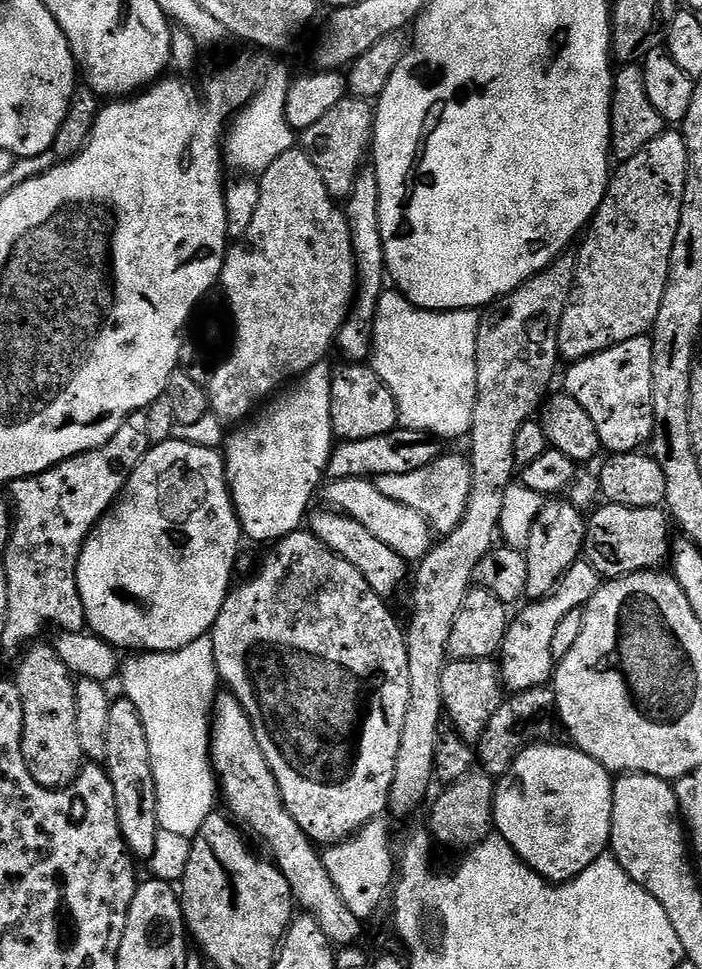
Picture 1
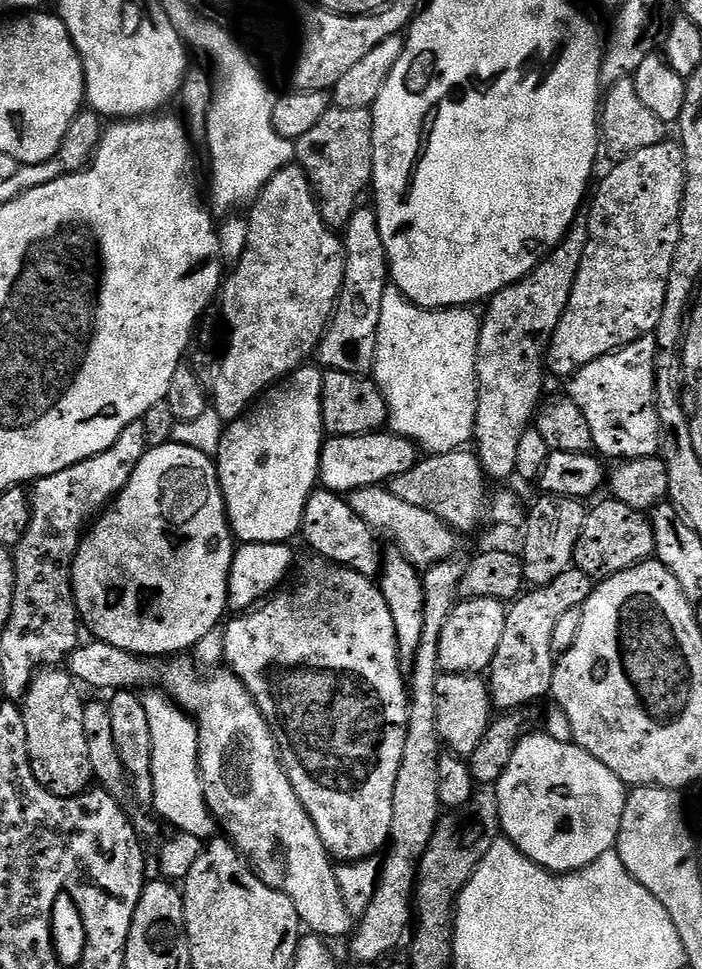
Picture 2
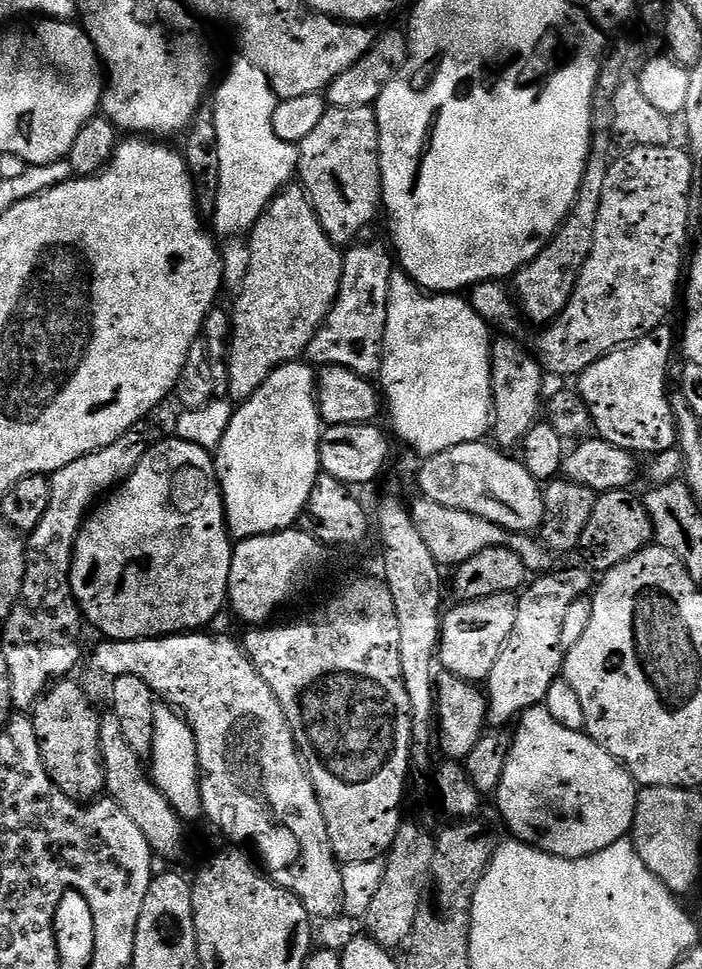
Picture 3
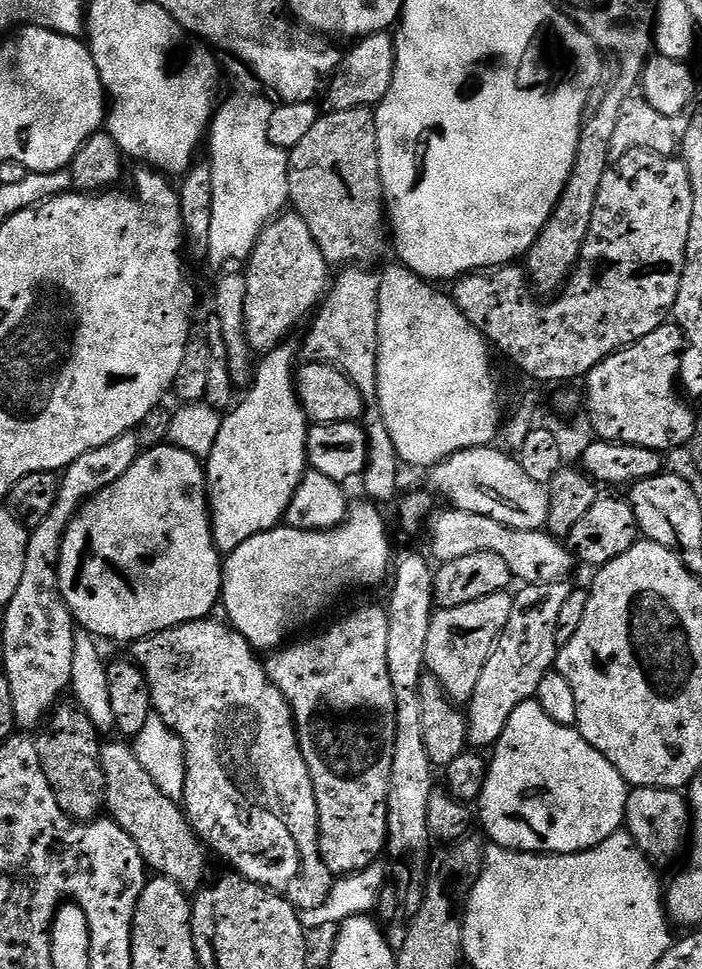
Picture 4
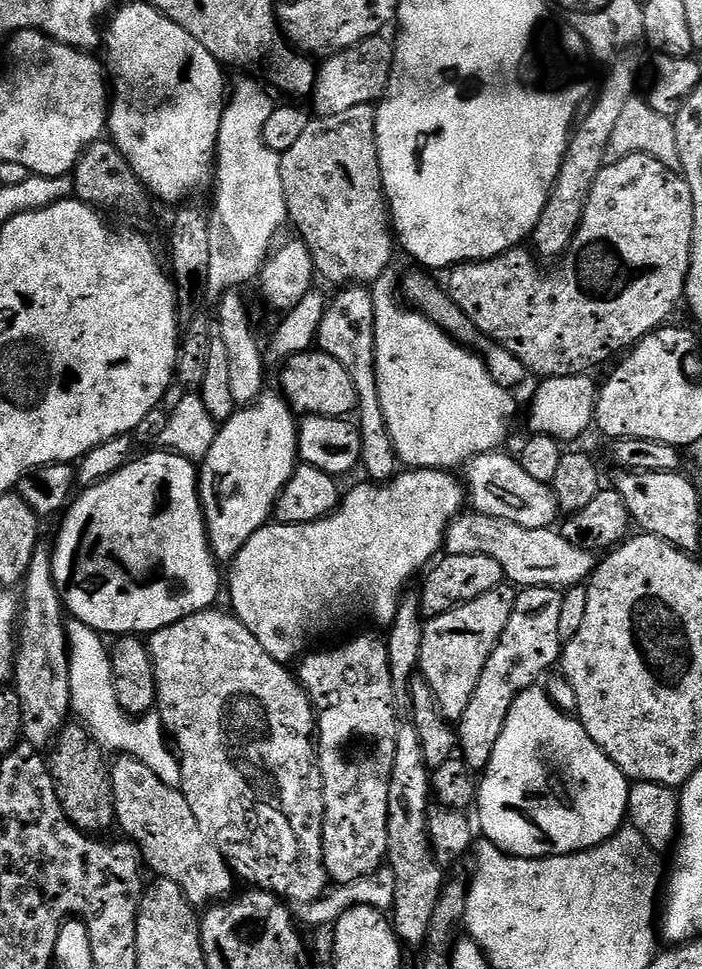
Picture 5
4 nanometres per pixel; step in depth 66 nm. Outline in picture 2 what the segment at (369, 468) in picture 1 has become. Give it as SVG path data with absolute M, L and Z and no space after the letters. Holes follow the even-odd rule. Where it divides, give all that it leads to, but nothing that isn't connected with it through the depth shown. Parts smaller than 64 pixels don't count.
M391 430L367 432L357 436L328 436L321 446L319 483L329 492L351 494L363 488L374 488L387 485L394 478L413 471L417 467L422 452L417 445L405 436L397 436Z

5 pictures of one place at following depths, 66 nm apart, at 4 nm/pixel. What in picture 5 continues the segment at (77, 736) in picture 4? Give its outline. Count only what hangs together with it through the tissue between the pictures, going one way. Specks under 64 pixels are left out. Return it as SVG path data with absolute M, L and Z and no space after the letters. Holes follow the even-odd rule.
M72 722L65 727L47 757L61 810L69 822L84 833L104 834L100 832L117 823L110 768L107 763L104 765L104 759L106 753L95 744L88 729L80 722Z

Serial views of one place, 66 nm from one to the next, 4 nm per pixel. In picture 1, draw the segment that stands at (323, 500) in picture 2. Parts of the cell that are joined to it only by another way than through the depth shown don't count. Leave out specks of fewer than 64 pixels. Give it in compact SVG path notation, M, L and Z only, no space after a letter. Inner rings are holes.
M331 510L323 511L316 514L314 512L309 517L309 531L314 533L332 553L338 554L339 557L357 568L366 578L370 590L374 590L374 594L383 598L390 598L394 595L399 590L404 575L407 572L409 575L410 568L406 561L398 554L394 554L394 550L390 550L390 546L386 546L386 542L378 542L378 538L370 534L360 523Z

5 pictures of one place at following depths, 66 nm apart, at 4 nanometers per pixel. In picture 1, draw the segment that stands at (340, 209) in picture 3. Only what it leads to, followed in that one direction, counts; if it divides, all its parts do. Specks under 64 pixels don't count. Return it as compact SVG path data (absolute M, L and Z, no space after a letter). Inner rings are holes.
M345 96L338 106L306 129L300 136L301 149L314 162L326 190L334 198L347 198L352 193L356 176L363 167L362 160L367 157L372 141L372 126L375 124L373 105L366 100Z

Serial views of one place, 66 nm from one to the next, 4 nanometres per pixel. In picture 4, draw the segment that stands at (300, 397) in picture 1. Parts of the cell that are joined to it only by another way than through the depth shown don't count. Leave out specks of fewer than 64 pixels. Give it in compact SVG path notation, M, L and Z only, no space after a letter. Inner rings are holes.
M285 342L285 343L278 345L274 350L270 350L269 352L263 353L263 355L259 357L258 363L255 365L255 368L254 368L254 375L251 379L250 387L247 389L247 392L246 392L248 393L248 397L246 397L245 400L242 401L240 405L239 403L237 403L235 407L233 407L231 411L229 411L227 415L225 415L223 419L221 419L220 429L218 430L218 439L216 439L216 441L214 442L214 450L210 450L210 454L206 458L206 475L208 478L208 506L210 509L210 515L212 517L212 537L214 538L214 542L216 543L216 549L222 554L227 554L227 553L233 552L234 550L238 550L238 546L242 546L242 542L246 542L250 538L254 538L254 534L262 534L263 532L269 532L271 528L277 527L277 525L279 525L281 521L285 519L285 516L287 514L287 508L290 506L291 500L295 496L295 491L298 490L298 486L306 473L306 465L309 463L308 461L308 431L310 429L310 421L308 417L305 416L304 414L304 407L300 405L300 397L298 395L298 380L297 380L297 377L294 375L294 368L292 372L292 359L294 359L295 356L298 356L297 345L295 348L295 346L292 345L292 342Z

